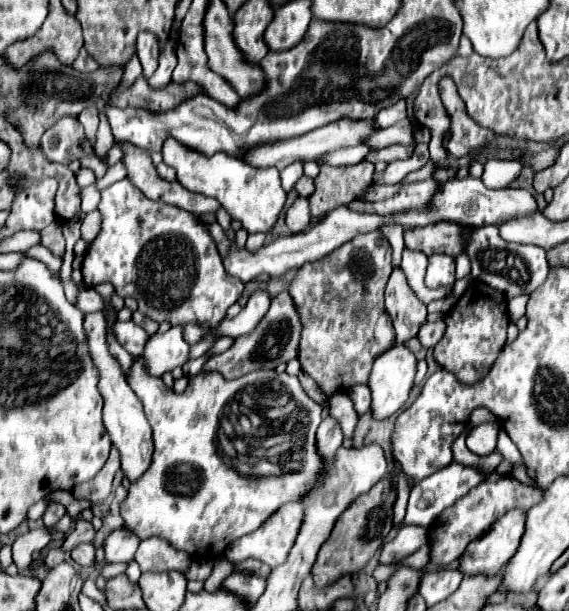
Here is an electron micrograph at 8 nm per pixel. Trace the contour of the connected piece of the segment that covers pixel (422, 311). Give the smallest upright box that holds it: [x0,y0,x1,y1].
[385,268,427,344]

